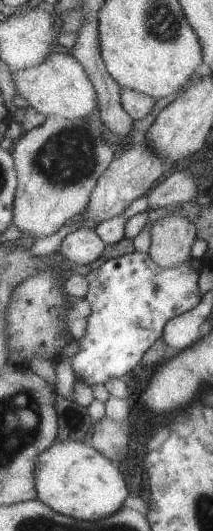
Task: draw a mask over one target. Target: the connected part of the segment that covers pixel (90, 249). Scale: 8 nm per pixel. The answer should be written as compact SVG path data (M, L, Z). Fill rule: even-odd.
M79 228L74 233L67 233L60 245L60 252L70 262L85 266L100 259L105 247L106 244L93 228Z

